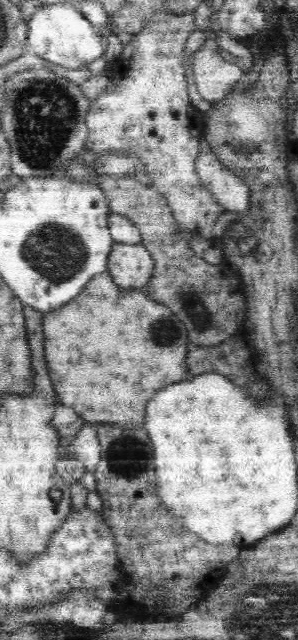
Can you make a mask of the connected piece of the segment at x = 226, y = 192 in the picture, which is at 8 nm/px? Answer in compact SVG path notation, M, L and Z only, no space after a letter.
M199 152L195 160L196 171L223 208L234 214L247 214L252 208L247 184L227 169L212 153Z

